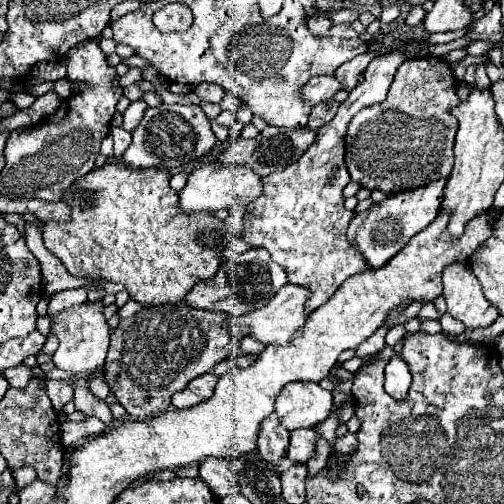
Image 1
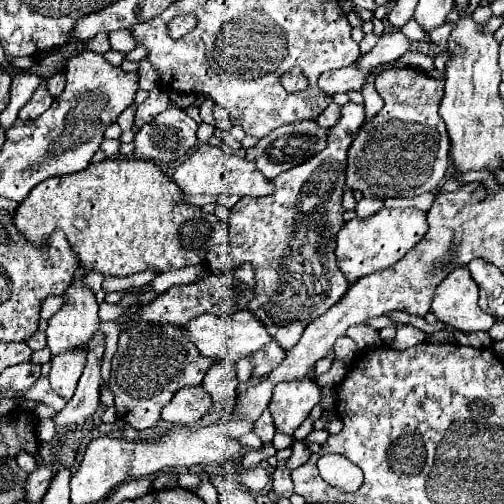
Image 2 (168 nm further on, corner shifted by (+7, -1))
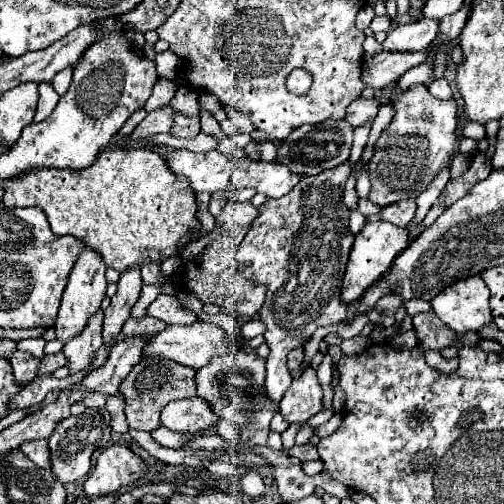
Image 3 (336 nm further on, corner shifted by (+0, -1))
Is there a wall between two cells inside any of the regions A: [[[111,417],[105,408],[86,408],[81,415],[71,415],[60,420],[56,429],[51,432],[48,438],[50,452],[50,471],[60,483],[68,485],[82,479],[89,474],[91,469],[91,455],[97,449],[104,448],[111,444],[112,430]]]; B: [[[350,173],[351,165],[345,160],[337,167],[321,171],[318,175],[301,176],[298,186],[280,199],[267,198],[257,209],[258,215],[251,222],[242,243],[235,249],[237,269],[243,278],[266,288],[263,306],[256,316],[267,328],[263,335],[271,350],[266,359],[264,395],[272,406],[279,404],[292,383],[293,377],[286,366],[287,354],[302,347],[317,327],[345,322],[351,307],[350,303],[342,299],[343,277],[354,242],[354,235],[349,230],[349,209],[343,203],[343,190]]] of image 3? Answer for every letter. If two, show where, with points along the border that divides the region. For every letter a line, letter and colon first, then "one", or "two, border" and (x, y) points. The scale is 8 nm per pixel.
A: one
B: one

